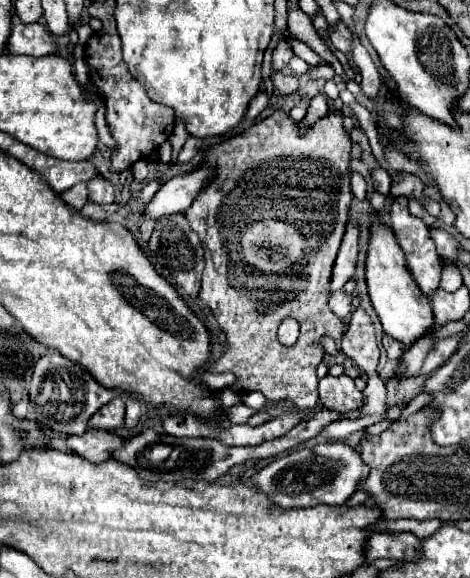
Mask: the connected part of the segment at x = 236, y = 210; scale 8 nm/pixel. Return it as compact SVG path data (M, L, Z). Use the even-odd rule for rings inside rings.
M330 106L330 110L300 136L300 122L276 110L246 132L216 144L206 152L206 162L212 164L218 174L186 210L186 218L200 234L206 252L200 300L212 308L218 324L228 336L228 350L210 370L234 372L238 376L238 384L234 386L236 392L258 390L268 400L292 400L304 414L312 414L318 404L316 368L324 358L322 338L328 336L338 340L348 330L348 322L338 318L328 306L332 266L352 202L352 140L344 130L344 118L340 110ZM284 318L294 318L300 324L300 338L294 346L282 346L276 338L276 330Z

